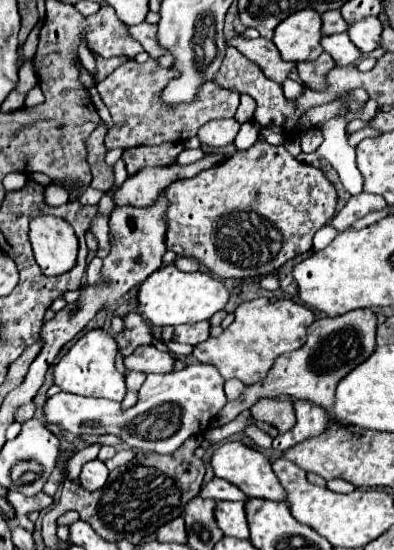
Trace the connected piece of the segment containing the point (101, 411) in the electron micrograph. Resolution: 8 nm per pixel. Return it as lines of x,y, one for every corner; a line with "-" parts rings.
196,362
182,370
172,370
172,374
146,374
138,402
128,410
120,410
118,402
106,398
86,398
66,392
48,398
42,410
48,424
58,424
72,434
118,434
136,450
172,454
184,440
204,432
226,402
224,378
214,366

